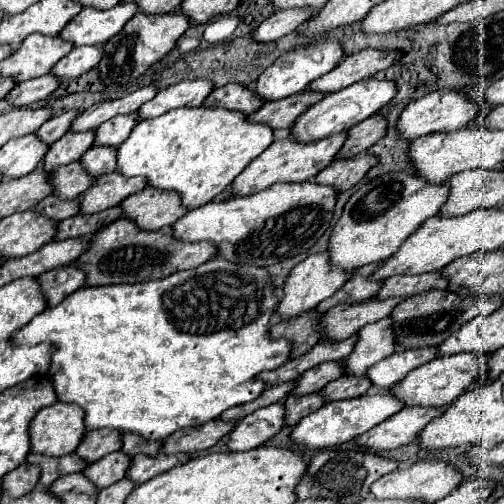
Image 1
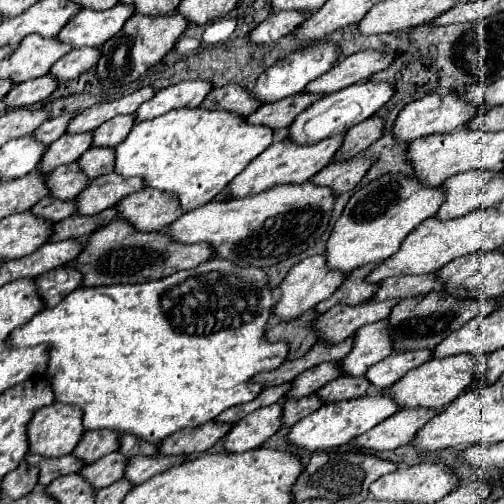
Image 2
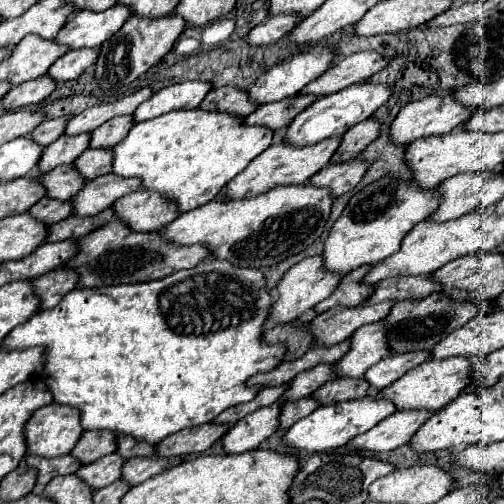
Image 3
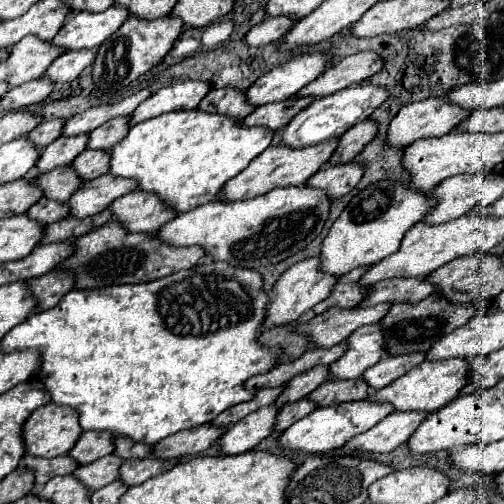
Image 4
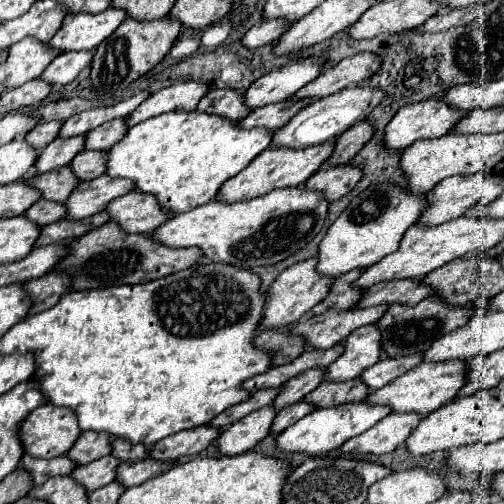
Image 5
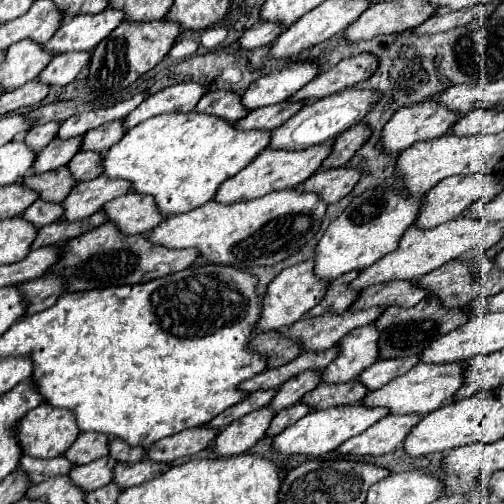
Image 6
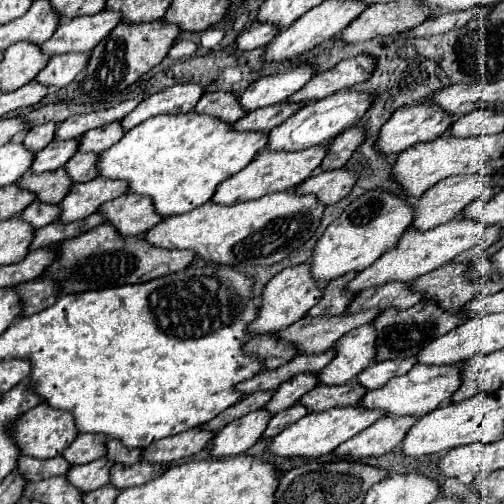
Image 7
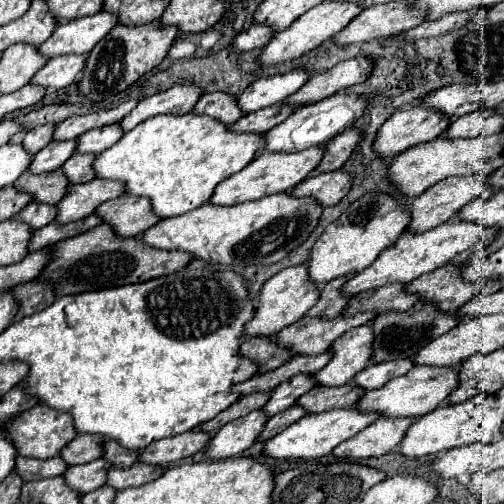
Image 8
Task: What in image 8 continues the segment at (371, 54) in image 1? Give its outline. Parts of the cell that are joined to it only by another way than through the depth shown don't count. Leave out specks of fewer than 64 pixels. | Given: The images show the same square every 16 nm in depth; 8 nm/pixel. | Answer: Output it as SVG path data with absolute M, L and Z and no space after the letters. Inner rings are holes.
M352 58L346 62L340 62L326 72L310 76L310 80L298 92L286 98L286 104L306 106L306 104L320 102L348 86L366 82L370 72L372 72L372 62L368 62L368 58Z

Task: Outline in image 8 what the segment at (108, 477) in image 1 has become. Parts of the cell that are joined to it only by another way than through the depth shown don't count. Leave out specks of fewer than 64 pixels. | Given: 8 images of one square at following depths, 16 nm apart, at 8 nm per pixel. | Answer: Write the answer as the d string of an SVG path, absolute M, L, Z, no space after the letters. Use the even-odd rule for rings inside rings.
M98 458L98 460L88 462L88 464L68 466L66 472L62 474L62 478L78 494L88 494L88 492L104 486L104 482L106 482L106 470L108 468L110 466L104 464L102 458Z

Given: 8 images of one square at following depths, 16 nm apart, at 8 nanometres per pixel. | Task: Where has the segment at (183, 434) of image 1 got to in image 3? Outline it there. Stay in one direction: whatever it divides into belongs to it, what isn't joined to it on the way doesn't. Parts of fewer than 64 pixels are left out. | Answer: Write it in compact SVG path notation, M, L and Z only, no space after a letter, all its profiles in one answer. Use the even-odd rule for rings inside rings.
M202 424L196 428L180 430L156 444L156 456L160 458L176 458L176 456L192 456L208 450L216 440L222 438L222 434L228 430L228 426L216 426L216 424Z

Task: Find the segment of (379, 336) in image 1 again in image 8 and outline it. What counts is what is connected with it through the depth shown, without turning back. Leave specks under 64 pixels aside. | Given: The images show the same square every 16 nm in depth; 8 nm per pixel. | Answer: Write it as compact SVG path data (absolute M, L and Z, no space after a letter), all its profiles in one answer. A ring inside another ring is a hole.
M364 324L342 334L332 346L330 362L314 376L316 386L342 386L362 372L372 352L372 326Z

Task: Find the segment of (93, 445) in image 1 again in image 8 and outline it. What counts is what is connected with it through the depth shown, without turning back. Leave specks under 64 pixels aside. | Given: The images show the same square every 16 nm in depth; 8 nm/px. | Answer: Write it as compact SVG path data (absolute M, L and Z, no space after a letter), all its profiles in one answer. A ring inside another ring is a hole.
M76 436L64 450L60 452L60 458L72 466L72 464L84 464L100 458L100 442L102 436Z

